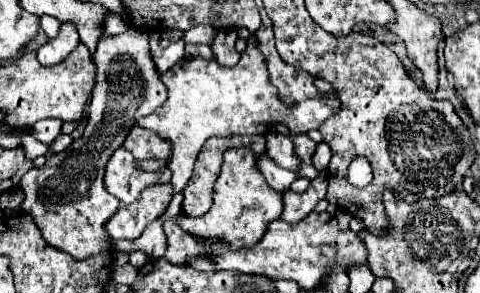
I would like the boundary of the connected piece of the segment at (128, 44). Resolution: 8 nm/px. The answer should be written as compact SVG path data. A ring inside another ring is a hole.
M130 25L126 33L100 37L92 59L96 63L96 83L92 89L92 101L90 101L90 109L88 109L88 125L86 125L82 137L78 137L64 153L50 155L42 167L30 169L20 183L20 189L24 191L24 201L18 207L18 211L28 213L32 217L32 221L38 225L38 229L48 245L58 247L64 253L70 253L74 259L86 259L92 253L112 247L112 241L110 241L104 225L116 213L120 203L116 197L112 197L104 189L104 183L102 183L104 167L106 167L110 155L124 143L128 131L138 123L138 119L150 115L166 99L166 87L160 79L156 63L152 61L146 31L140 31Z

